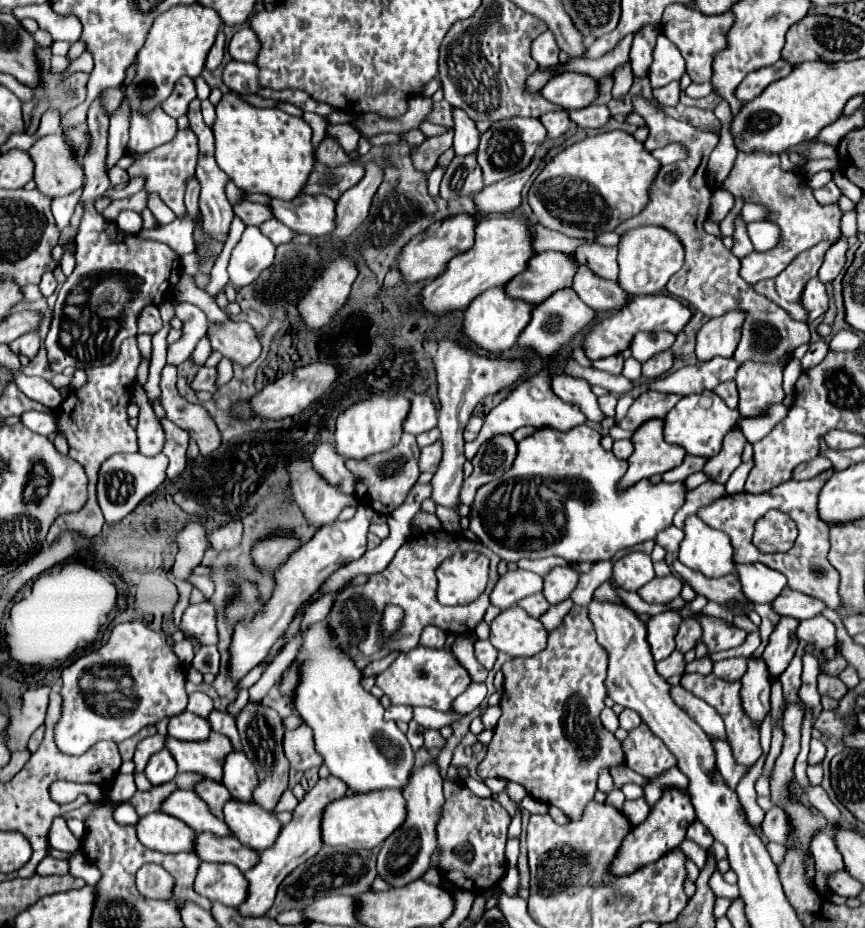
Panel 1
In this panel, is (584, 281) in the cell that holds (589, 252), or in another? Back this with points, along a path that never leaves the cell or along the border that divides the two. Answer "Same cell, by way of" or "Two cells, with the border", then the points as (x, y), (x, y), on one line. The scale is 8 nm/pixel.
Two cells, with the border (577, 262), (581, 264), (586, 264), (593, 272), (595, 272), (595, 274), (597, 274), (597, 276), (602, 276), (603, 278), (609, 280), (618, 281)

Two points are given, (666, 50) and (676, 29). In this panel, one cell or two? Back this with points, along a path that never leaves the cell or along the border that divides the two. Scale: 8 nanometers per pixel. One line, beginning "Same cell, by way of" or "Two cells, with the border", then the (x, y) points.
Two cells, with the border (660, 35), (666, 36), (677, 45), (679, 52), (681, 52), (685, 59), (686, 72)

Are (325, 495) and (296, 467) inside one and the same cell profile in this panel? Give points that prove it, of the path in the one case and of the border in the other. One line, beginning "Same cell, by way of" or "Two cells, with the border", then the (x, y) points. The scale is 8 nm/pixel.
Same cell, by way of (313, 481)

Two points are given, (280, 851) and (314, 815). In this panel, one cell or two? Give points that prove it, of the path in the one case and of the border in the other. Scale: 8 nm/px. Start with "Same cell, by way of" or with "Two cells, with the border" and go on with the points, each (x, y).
Same cell, by way of (297, 831)

